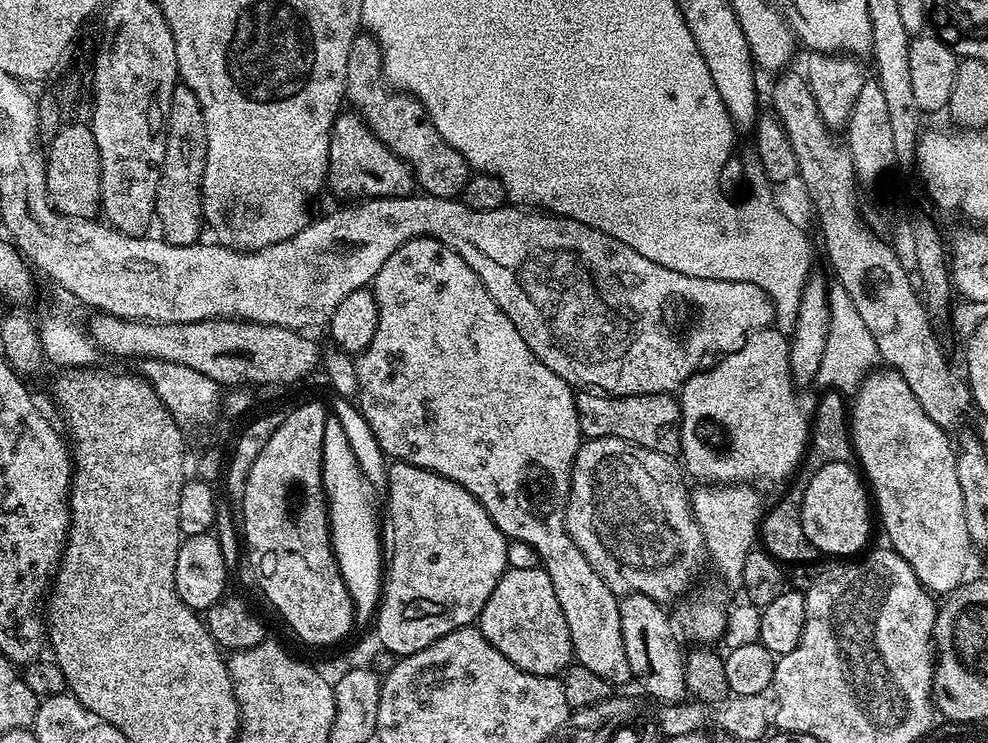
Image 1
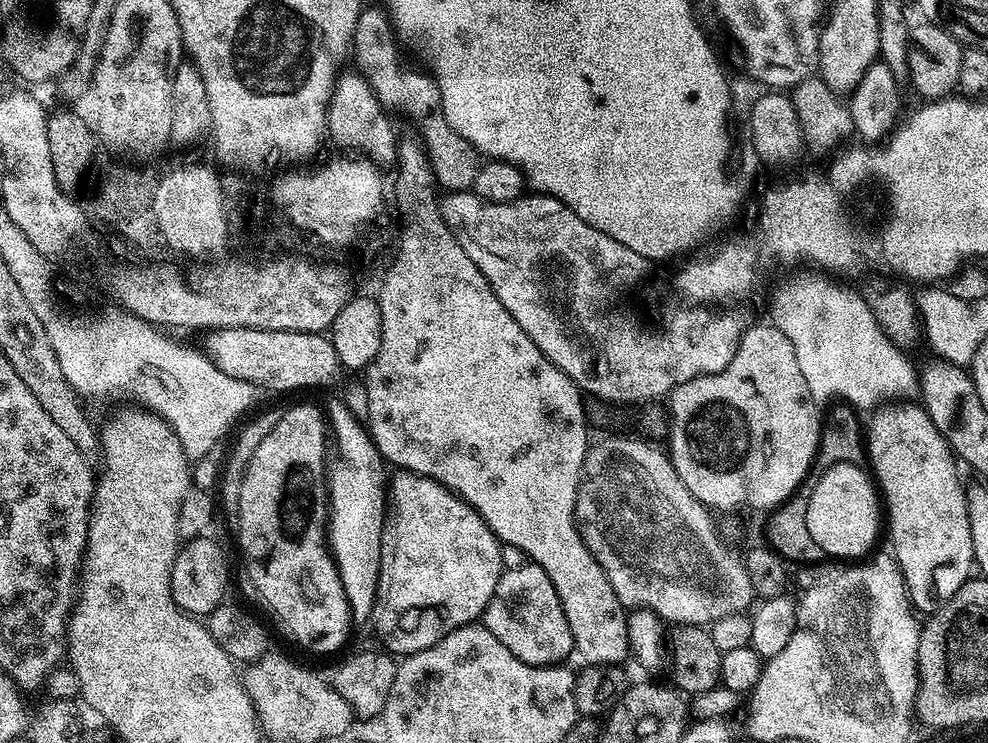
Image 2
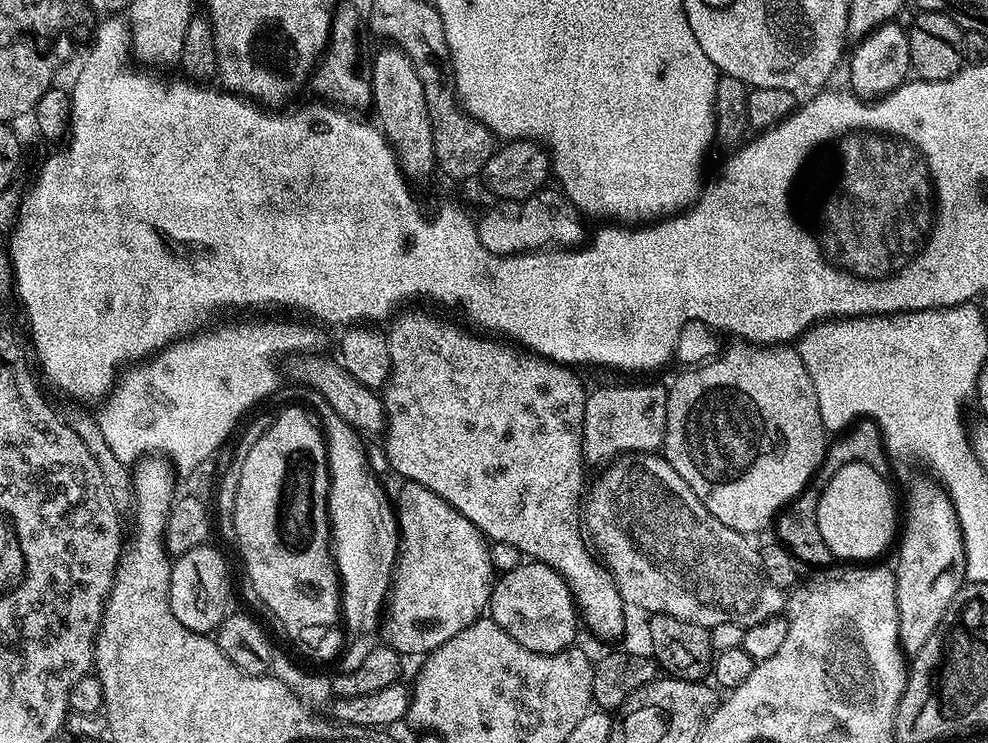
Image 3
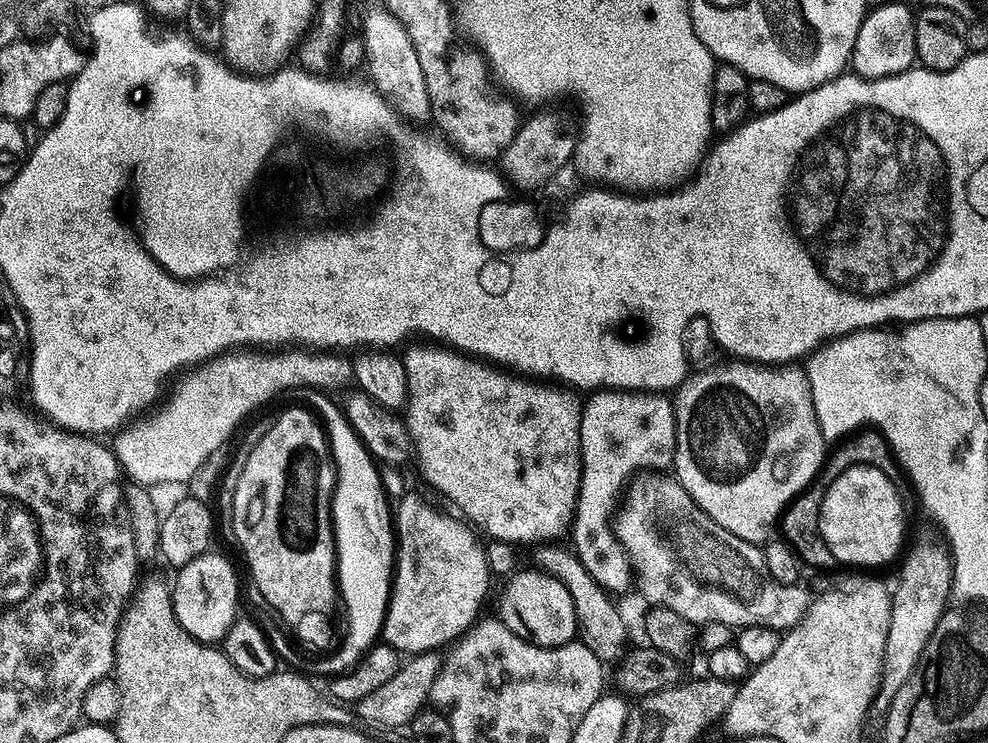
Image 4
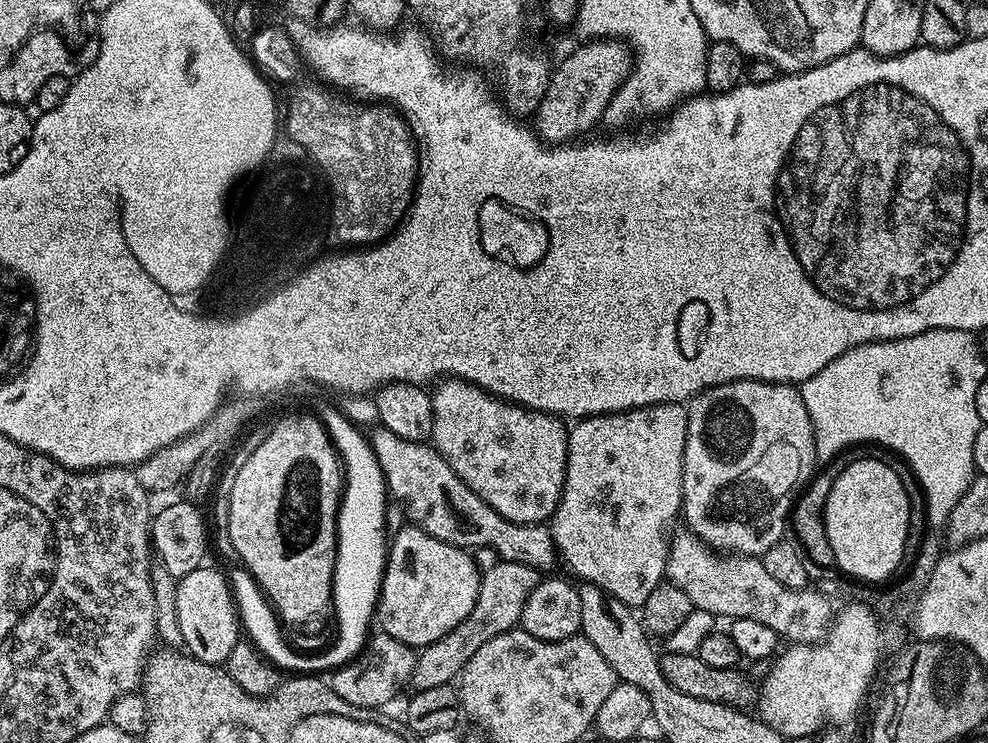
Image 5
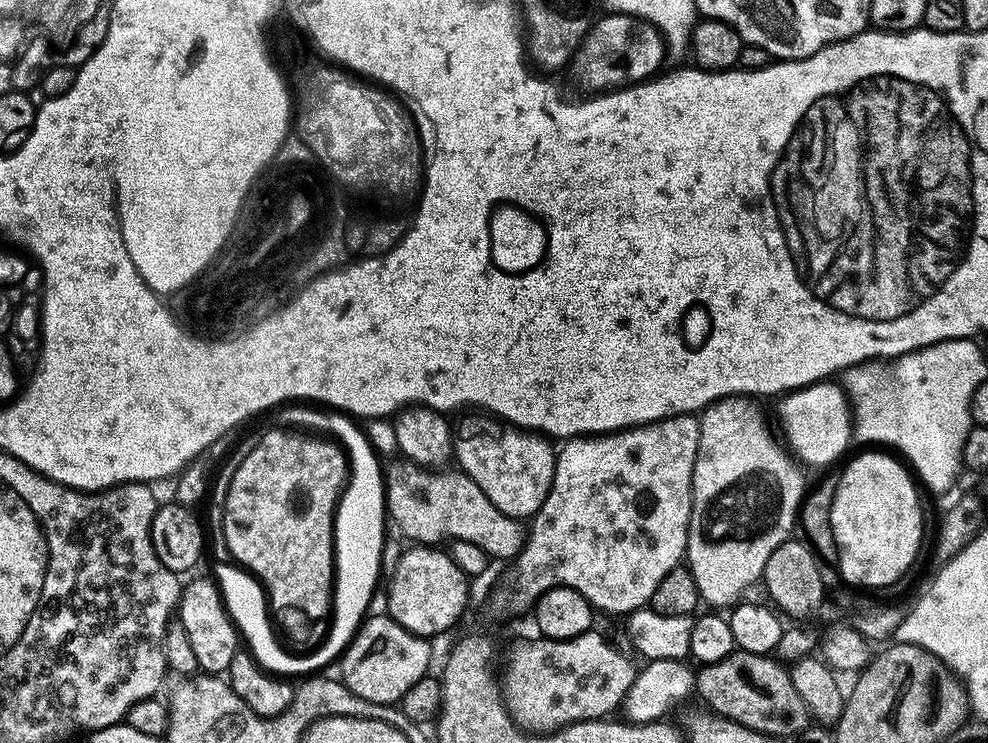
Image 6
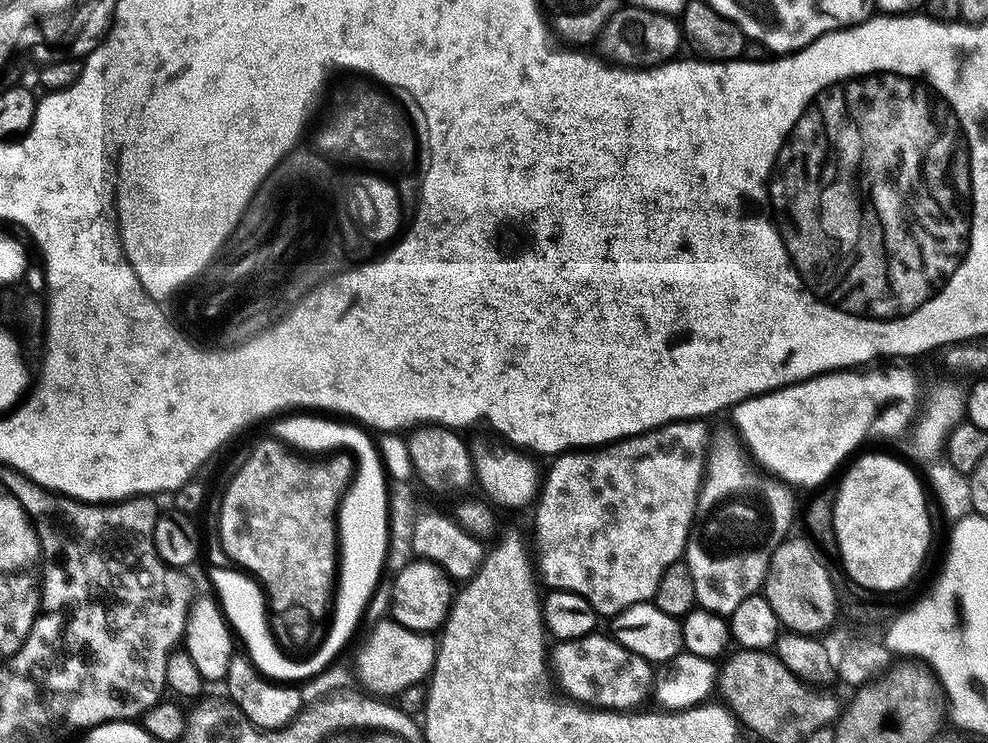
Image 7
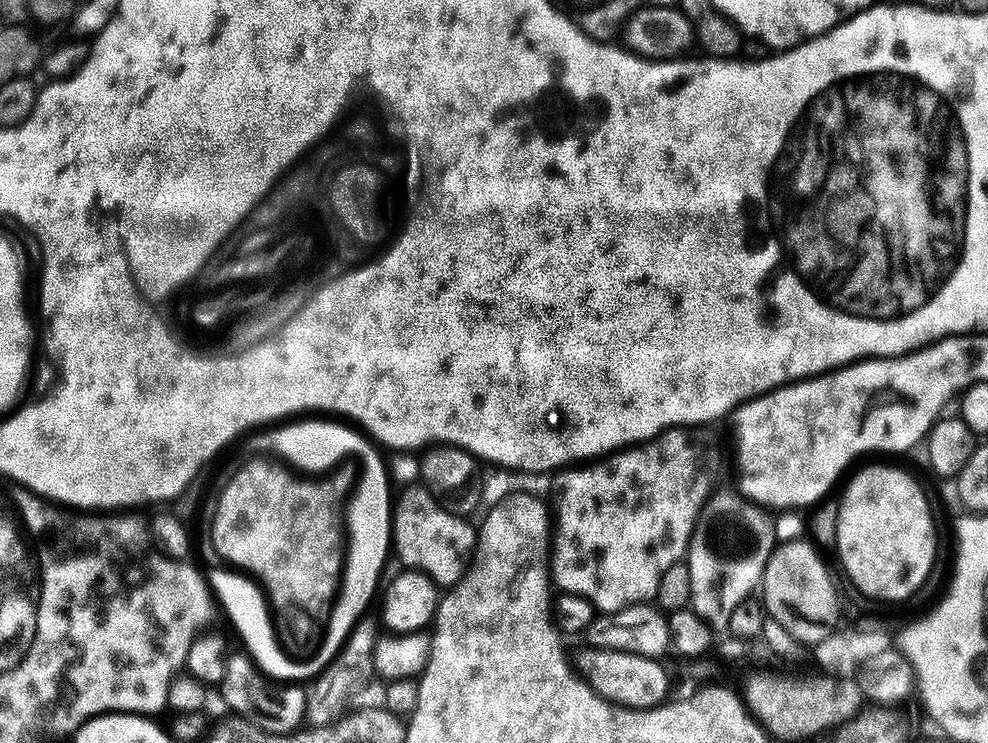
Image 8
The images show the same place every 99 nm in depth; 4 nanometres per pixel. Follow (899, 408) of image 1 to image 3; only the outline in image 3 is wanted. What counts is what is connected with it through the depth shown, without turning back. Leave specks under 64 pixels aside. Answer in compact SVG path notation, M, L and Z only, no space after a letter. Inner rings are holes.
M935 479L920 480L908 492L908 517L903 517L902 531L898 536L898 544L900 540L900 557L894 563L894 571L896 574L896 597L898 598L898 638L900 639L900 647L905 653L914 654L918 650L922 650L922 646L926 646L926 641L930 639L930 634L934 634L934 630L938 630L938 622L942 622L942 614L946 614L946 610L950 606L950 602L960 593L962 585L965 583L964 574L964 543L962 542L962 532L958 526L958 518L954 510L947 492L940 487Z

